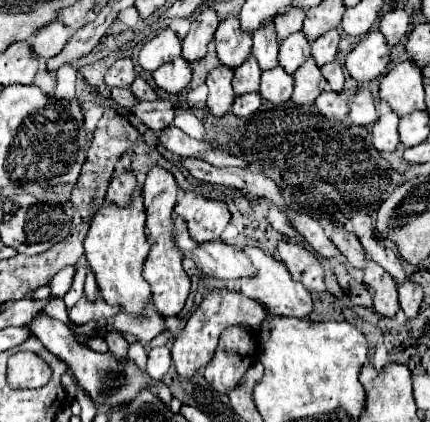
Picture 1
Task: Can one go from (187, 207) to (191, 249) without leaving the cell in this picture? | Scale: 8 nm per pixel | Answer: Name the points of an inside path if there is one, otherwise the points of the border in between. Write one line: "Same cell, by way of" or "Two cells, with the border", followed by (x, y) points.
Two cells, with the border (174, 215), (181, 217), (181, 220), (185, 221), (185, 228), (188, 228), (189, 236), (194, 241), (204, 244), (205, 242), (219, 240)

